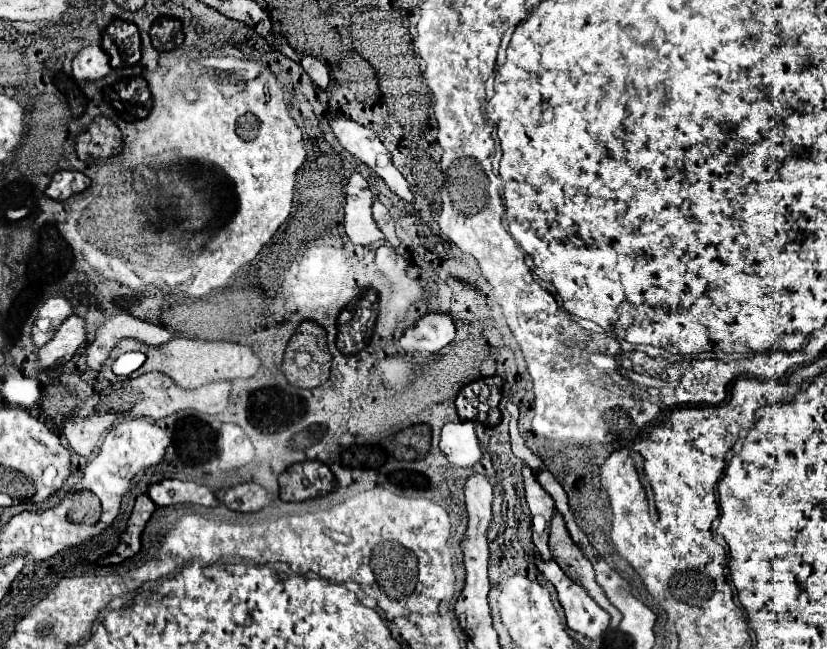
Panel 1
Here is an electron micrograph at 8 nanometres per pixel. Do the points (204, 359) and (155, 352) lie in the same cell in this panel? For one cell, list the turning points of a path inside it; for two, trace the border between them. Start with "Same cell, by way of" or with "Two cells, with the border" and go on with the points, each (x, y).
Same cell, by way of (180, 362)

